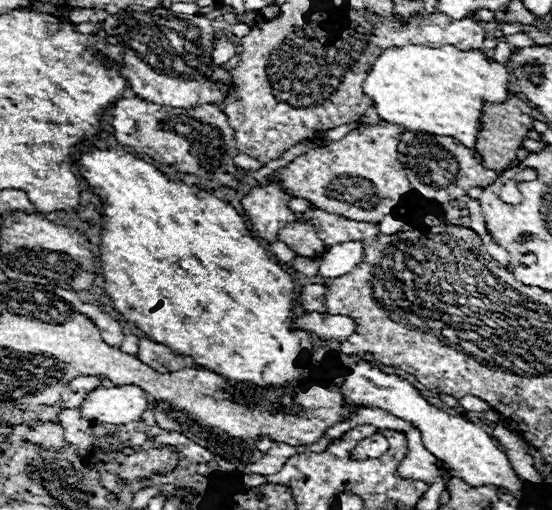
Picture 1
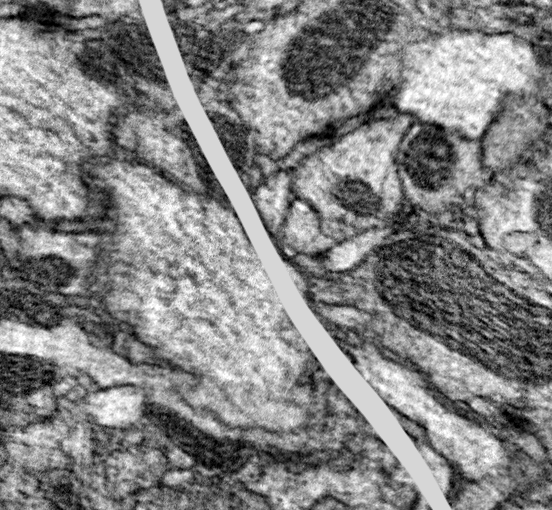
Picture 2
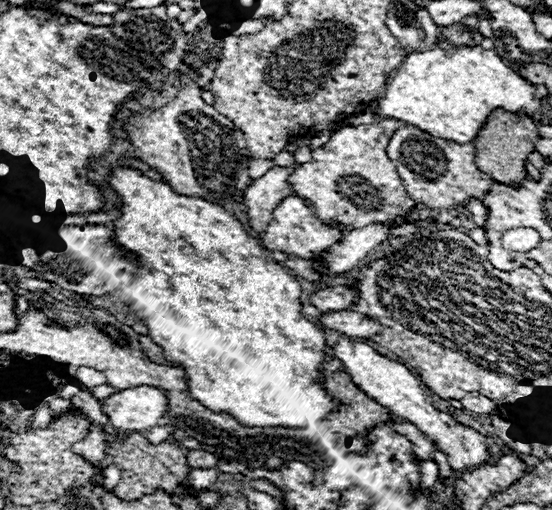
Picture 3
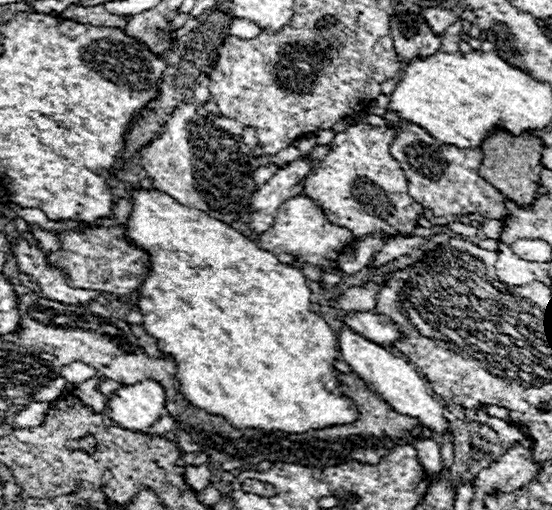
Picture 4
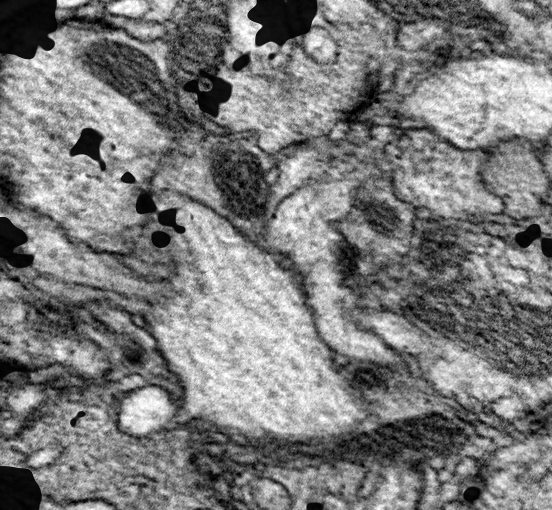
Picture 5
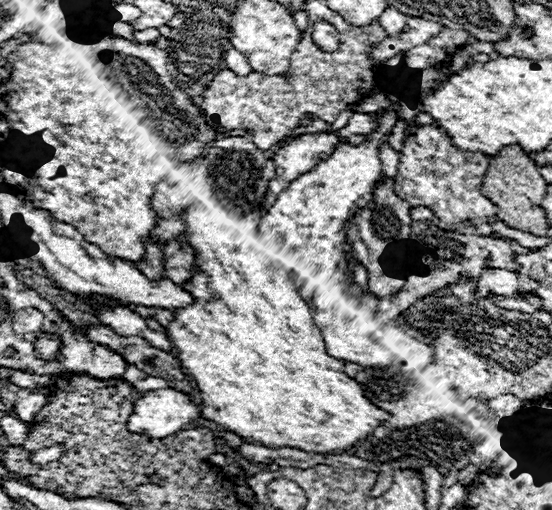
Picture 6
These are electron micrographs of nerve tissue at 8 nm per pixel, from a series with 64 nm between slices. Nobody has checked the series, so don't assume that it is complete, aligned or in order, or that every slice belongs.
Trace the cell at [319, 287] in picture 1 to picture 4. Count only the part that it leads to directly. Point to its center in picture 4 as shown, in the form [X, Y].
[363, 299]

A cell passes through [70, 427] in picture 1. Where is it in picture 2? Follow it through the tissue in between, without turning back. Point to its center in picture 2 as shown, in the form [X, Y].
[80, 447]

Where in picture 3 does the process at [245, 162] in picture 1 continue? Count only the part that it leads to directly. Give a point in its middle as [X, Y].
[258, 168]

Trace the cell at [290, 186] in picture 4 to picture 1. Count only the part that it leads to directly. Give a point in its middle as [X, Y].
[268, 206]

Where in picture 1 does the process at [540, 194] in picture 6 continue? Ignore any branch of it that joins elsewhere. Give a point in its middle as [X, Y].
[503, 127]

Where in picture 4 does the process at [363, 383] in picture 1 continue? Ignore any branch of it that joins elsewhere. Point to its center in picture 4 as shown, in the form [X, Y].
[395, 381]

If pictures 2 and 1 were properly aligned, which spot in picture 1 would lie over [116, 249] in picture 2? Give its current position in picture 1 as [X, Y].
[118, 247]

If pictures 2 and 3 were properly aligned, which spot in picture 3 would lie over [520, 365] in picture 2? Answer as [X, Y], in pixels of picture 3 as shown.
[511, 360]

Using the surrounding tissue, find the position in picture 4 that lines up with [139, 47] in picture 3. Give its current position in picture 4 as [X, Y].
[143, 46]

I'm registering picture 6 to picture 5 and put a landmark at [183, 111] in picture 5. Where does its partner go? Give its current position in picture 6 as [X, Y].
[179, 113]

